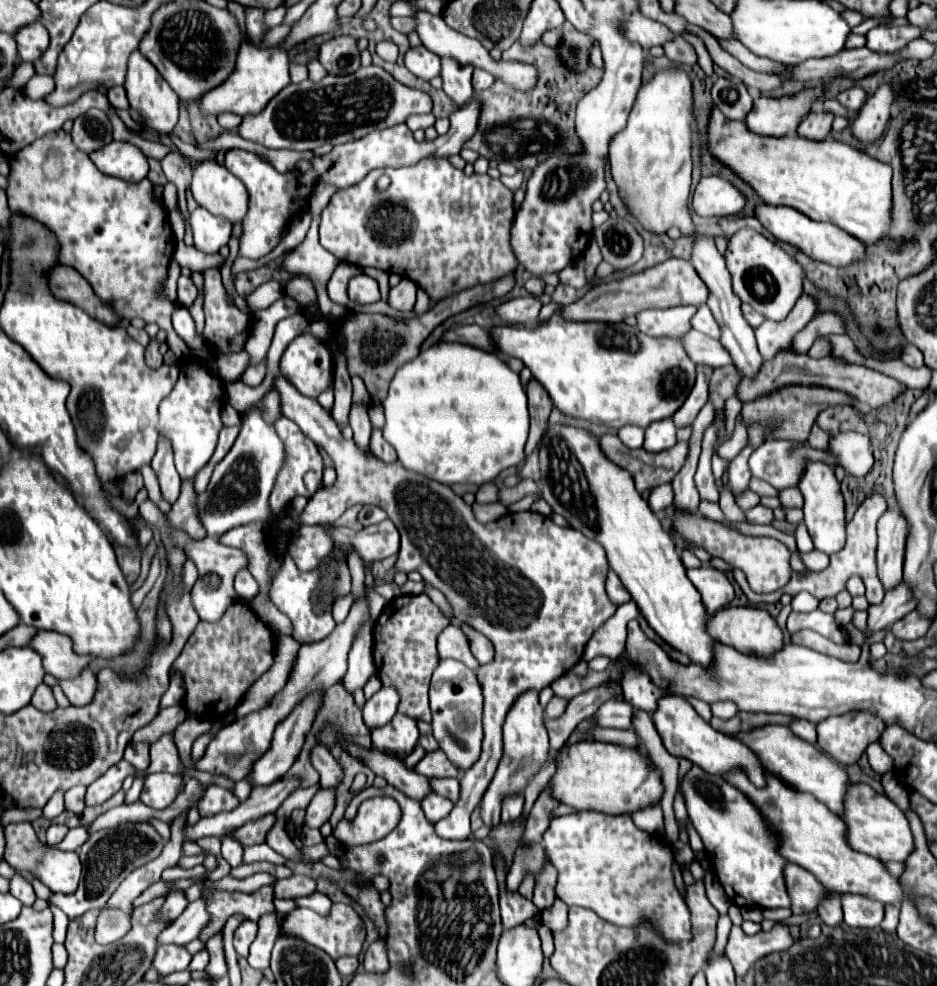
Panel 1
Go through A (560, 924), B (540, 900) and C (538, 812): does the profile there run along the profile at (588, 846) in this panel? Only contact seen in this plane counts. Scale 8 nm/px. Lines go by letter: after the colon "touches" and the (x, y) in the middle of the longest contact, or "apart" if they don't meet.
A: touches (562, 900)
B: touches (556, 876)
C: touches (545, 829)

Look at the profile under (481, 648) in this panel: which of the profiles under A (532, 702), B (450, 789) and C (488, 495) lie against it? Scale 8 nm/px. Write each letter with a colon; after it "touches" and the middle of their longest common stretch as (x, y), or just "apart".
A: apart
B: apart
C: apart

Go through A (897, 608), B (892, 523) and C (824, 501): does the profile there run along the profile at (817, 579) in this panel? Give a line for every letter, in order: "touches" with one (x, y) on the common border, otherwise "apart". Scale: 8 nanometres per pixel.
A: touches (880, 602)
B: touches (875, 553)
C: touches (844, 542)

